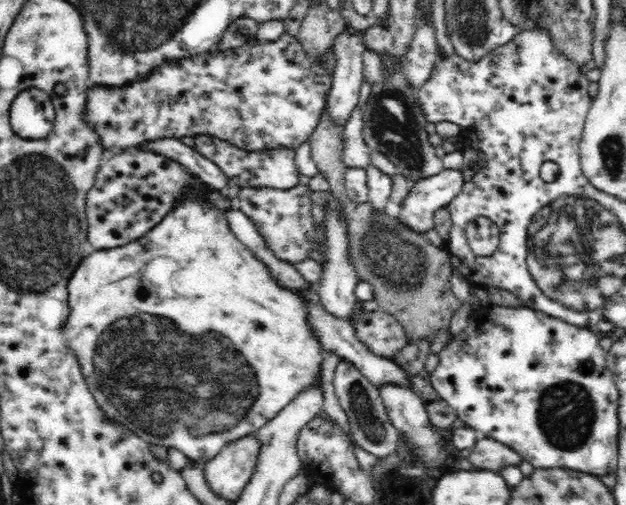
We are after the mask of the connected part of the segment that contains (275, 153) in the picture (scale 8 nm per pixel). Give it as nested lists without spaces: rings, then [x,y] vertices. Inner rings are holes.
[[[206,135],[194,137],[194,139],[196,150],[208,160],[216,163],[224,175],[228,176],[228,182],[232,185],[240,186],[240,188],[270,187],[286,190],[298,184],[300,173],[294,162],[296,148],[280,146],[280,148],[270,148],[270,150],[248,152]]]

